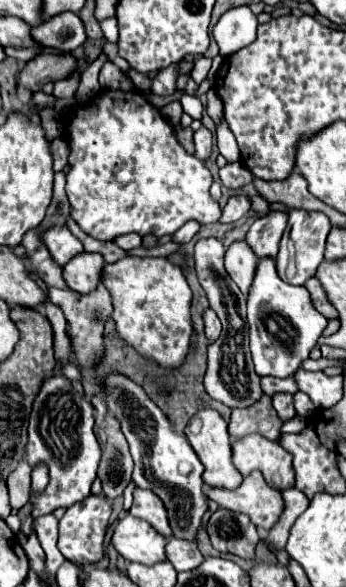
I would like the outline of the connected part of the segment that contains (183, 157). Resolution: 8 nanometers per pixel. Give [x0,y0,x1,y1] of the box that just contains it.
[60,90,222,242]

